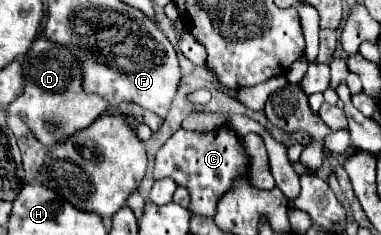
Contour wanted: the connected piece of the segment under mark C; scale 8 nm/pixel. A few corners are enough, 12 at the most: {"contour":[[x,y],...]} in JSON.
{"contour":[[178,129],[154,179],[190,191],[210,217],[248,157],[236,133]]}

